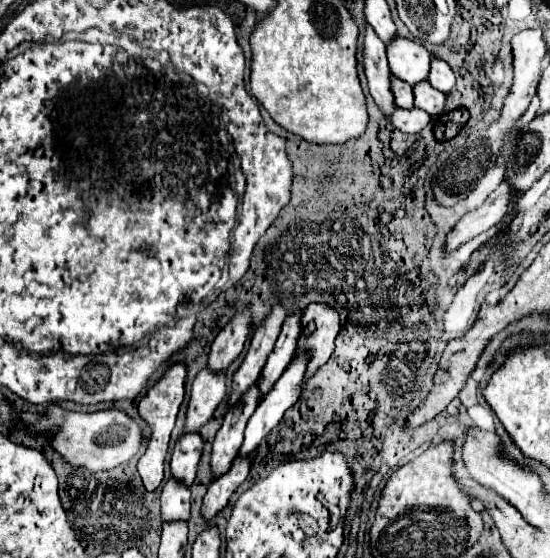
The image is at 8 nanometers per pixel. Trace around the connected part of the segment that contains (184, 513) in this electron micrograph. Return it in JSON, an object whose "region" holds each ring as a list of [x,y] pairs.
{"region":[[[169,479],[161,493],[161,517],[163,521],[187,521],[189,519],[189,489]]]}

